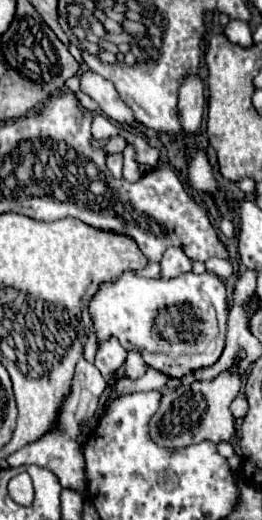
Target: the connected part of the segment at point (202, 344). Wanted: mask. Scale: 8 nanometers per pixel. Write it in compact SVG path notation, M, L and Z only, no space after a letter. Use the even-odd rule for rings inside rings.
M125 271L121 273L117 279L113 281L103 281L103 285L99 285L97 293L91 297L89 301L89 315L93 319L93 327L95 327L95 337L99 343L107 341L107 337L117 337L119 343L127 349L135 349L135 343L139 343L139 351L147 351L151 355L171 355L171 359L179 361L187 355L187 363L175 363L175 367L163 367L163 373L169 377L183 377L187 373L193 373L195 369L201 367L209 367L213 365L225 347L225 327L227 327L227 317L225 321L219 321L217 317L217 309L213 307L213 299L223 297L223 301L227 303L227 291L225 291L225 283L217 277L217 275L195 275L195 273L183 273L171 281L161 281L161 279L145 279L135 275L133 271Z

